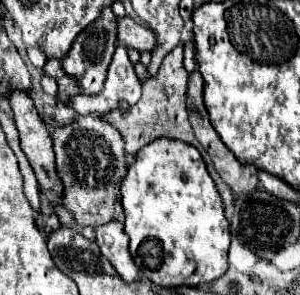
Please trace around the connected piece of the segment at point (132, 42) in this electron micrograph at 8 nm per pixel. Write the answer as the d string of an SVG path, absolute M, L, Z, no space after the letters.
M121 17L117 19L119 23L119 43L125 45L125 47L135 47L137 51L153 51L157 47L157 39L155 39L155 33L133 21L131 17Z

